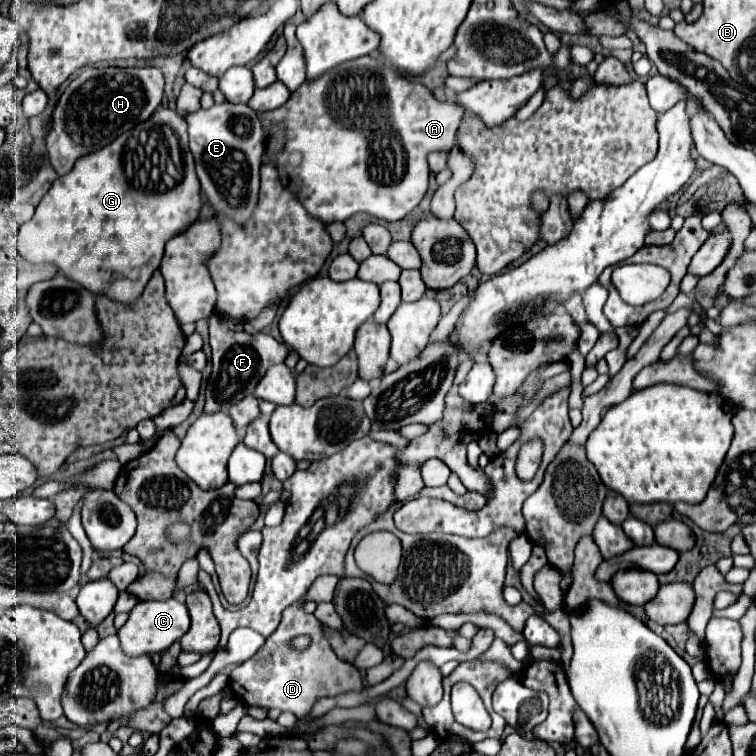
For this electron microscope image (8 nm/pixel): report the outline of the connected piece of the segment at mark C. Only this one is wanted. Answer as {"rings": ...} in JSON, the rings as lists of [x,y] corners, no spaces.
{"rings":[[[171,597],[167,601],[139,601],[129,613],[127,623],[117,631],[117,637],[121,641],[123,653],[139,657],[139,655],[155,655],[167,651],[187,631],[189,631],[187,607]]]}

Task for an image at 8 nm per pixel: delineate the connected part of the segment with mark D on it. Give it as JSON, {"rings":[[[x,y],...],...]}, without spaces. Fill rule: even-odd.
{"rings":[[[321,575],[315,579],[313,587],[293,605],[289,605],[283,611],[283,619],[279,627],[275,629],[273,635],[267,637],[263,647],[251,657],[247,663],[237,665],[229,673],[229,685],[233,693],[247,705],[263,705],[267,709],[281,709],[281,711],[291,711],[297,717],[303,717],[311,711],[313,703],[321,697],[335,697],[339,693],[349,693],[349,691],[361,691],[363,681],[355,665],[341,661],[331,645],[329,639],[325,637],[323,623],[315,619],[315,615],[305,613],[303,605],[307,601],[331,601],[333,591],[337,585],[335,575]],[[297,635],[309,635],[311,643],[305,649],[295,649],[291,641]]]}

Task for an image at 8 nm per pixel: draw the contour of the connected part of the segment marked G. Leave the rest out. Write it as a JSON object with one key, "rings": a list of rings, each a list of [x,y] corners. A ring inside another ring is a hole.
{"rings":[[[161,109],[151,119],[119,135],[111,145],[85,155],[67,175],[55,179],[37,205],[35,215],[19,229],[19,253],[31,263],[55,263],[69,279],[75,279],[93,293],[131,303],[159,267],[165,243],[195,223],[201,207],[201,187],[189,151],[187,121],[171,109]],[[161,151],[167,151],[165,175],[159,167]]]}

